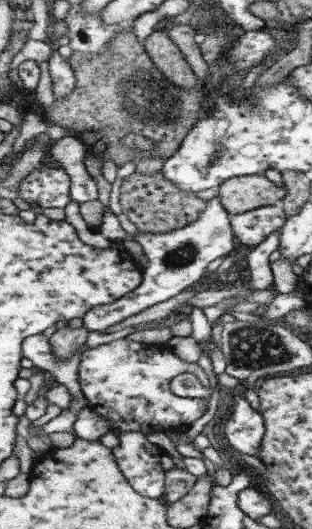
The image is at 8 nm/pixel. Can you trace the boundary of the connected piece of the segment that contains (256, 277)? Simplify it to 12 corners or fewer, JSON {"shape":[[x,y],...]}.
{"shape":[[281,230],[251,249],[248,281],[252,292],[273,290],[270,256],[279,250]]}

